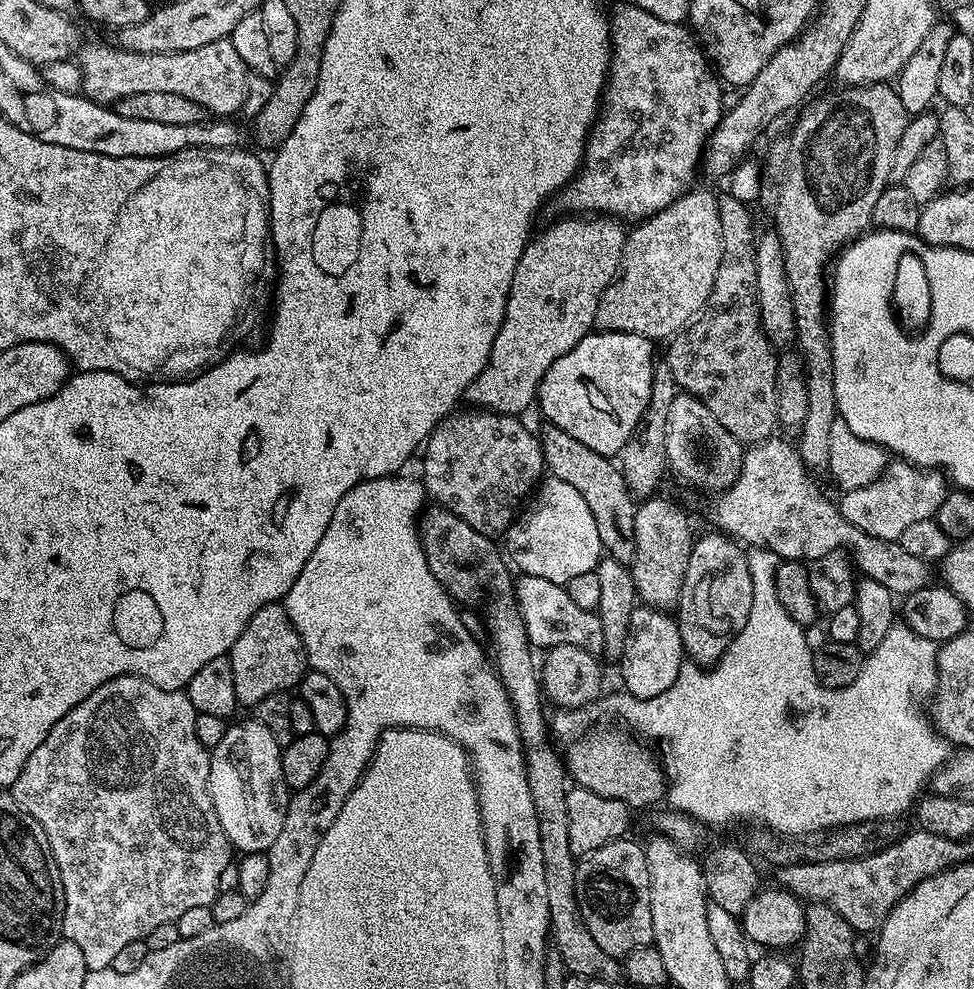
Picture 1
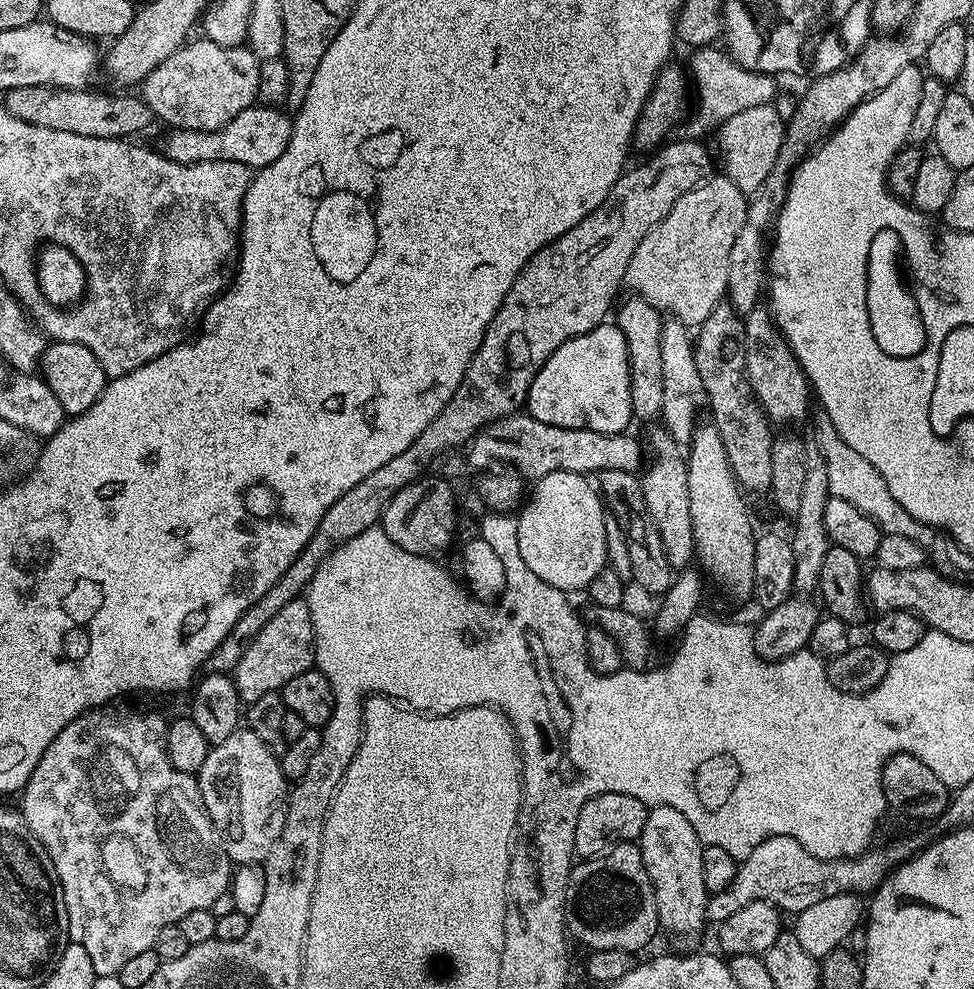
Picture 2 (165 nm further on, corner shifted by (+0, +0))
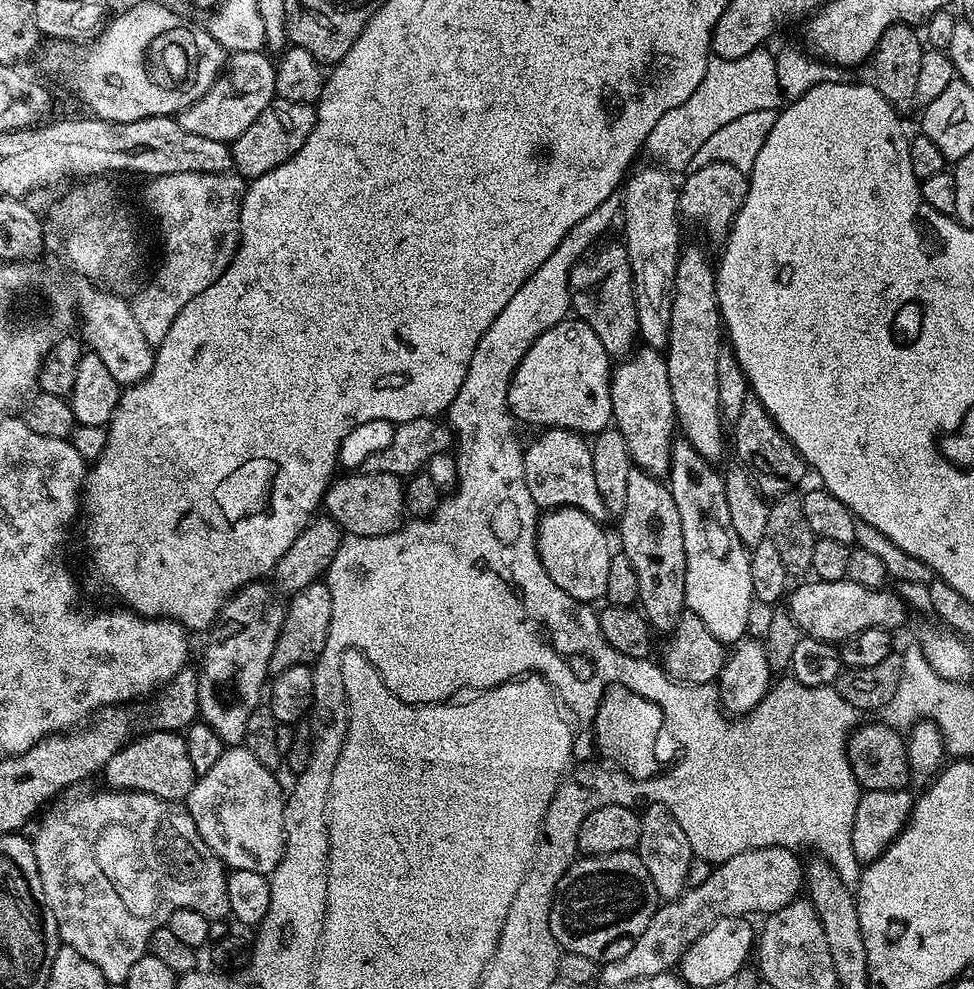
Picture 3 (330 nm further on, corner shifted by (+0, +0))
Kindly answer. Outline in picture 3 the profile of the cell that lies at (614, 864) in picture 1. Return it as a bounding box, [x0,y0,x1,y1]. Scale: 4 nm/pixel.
[549,851,657,966]

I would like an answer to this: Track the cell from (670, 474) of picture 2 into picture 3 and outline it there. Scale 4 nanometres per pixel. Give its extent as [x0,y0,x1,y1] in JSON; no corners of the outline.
[610,346,678,477]

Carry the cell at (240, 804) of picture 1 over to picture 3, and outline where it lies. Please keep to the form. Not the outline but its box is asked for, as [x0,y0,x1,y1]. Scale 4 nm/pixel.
[186,746,285,874]

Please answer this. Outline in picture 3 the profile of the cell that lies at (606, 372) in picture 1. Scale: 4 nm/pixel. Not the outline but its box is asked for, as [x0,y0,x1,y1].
[508,318,613,434]

